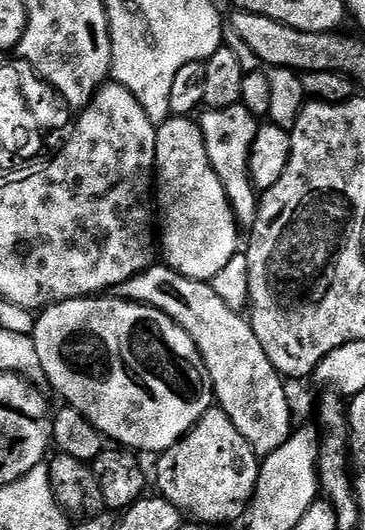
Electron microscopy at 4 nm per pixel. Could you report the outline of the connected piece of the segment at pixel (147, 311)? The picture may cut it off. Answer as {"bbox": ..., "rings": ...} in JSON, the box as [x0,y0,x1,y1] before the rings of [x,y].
{"bbox":[33,295,216,455],"rings":[[[96,295],[78,297],[72,301],[57,301],[42,310],[38,317],[39,322],[36,323],[35,329],[33,328],[33,336],[37,356],[41,359],[41,367],[45,367],[46,384],[52,385],[67,400],[64,402],[70,408],[85,415],[85,419],[89,419],[89,423],[93,423],[93,427],[97,427],[97,431],[103,434],[108,442],[114,443],[116,446],[128,451],[138,451],[140,454],[158,455],[163,453],[181,440],[216,404],[215,388],[209,379],[209,371],[205,367],[203,356],[197,351],[193,339],[178,323],[169,319],[169,315],[165,315],[160,309],[153,308],[152,305],[139,305],[136,301],[124,301],[115,295]]]}

